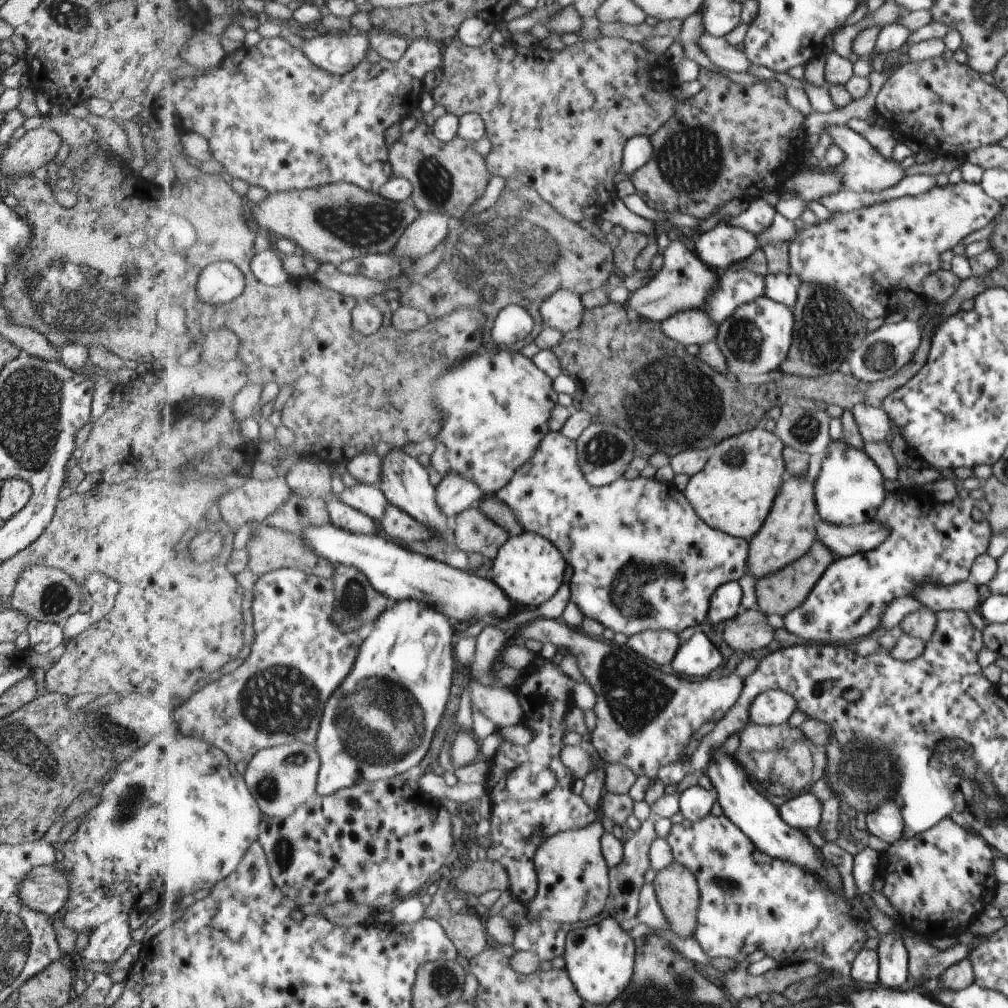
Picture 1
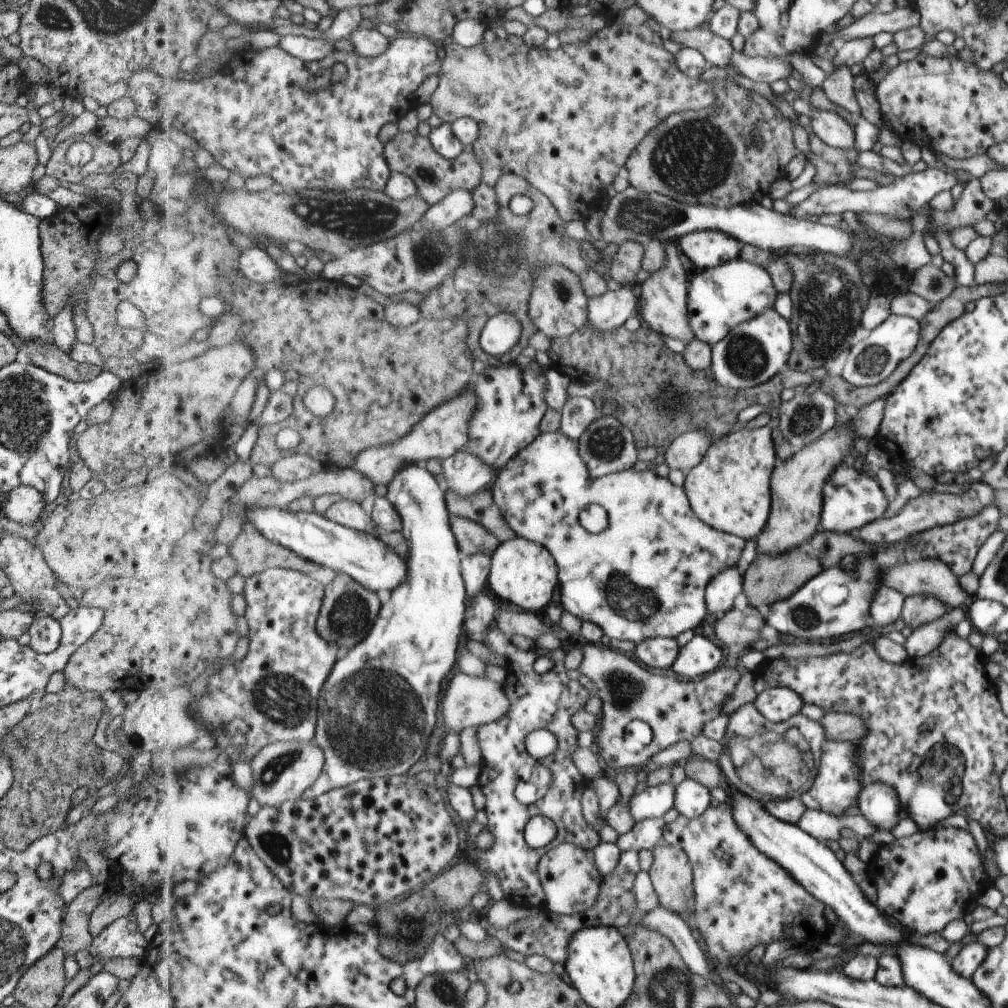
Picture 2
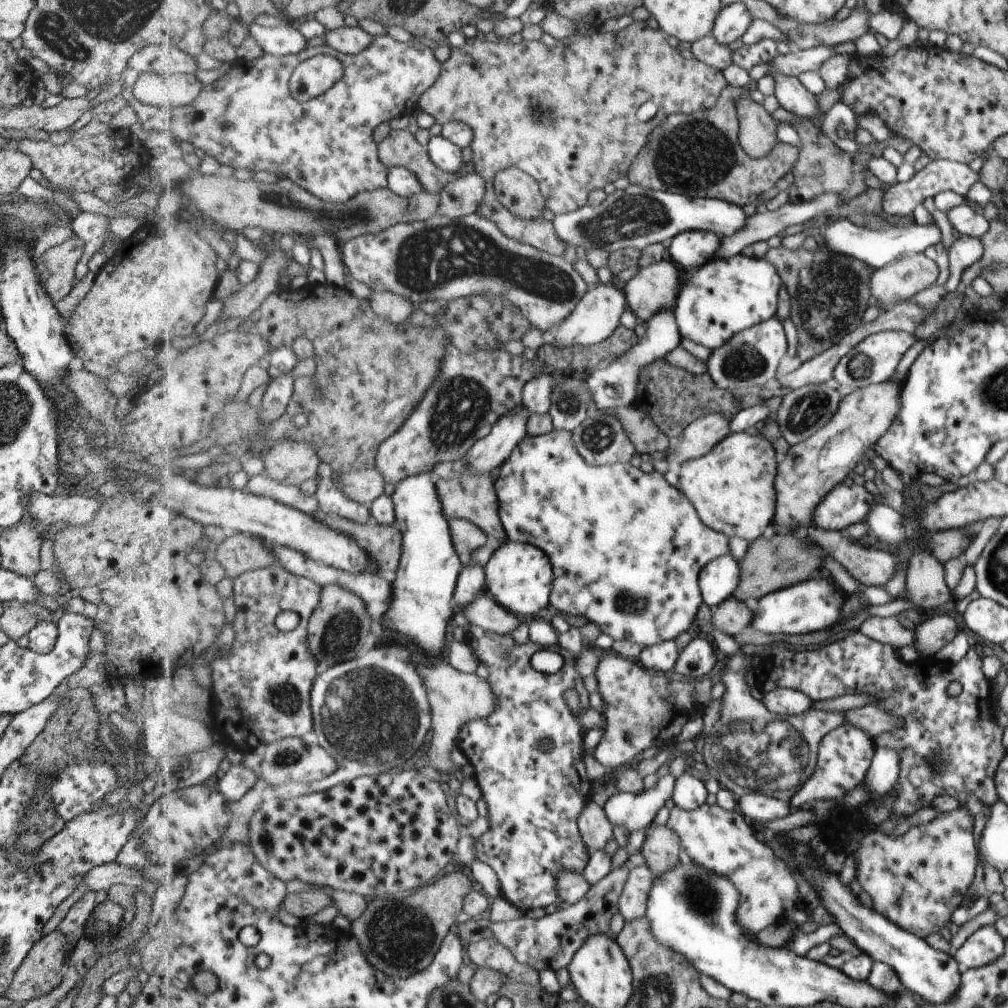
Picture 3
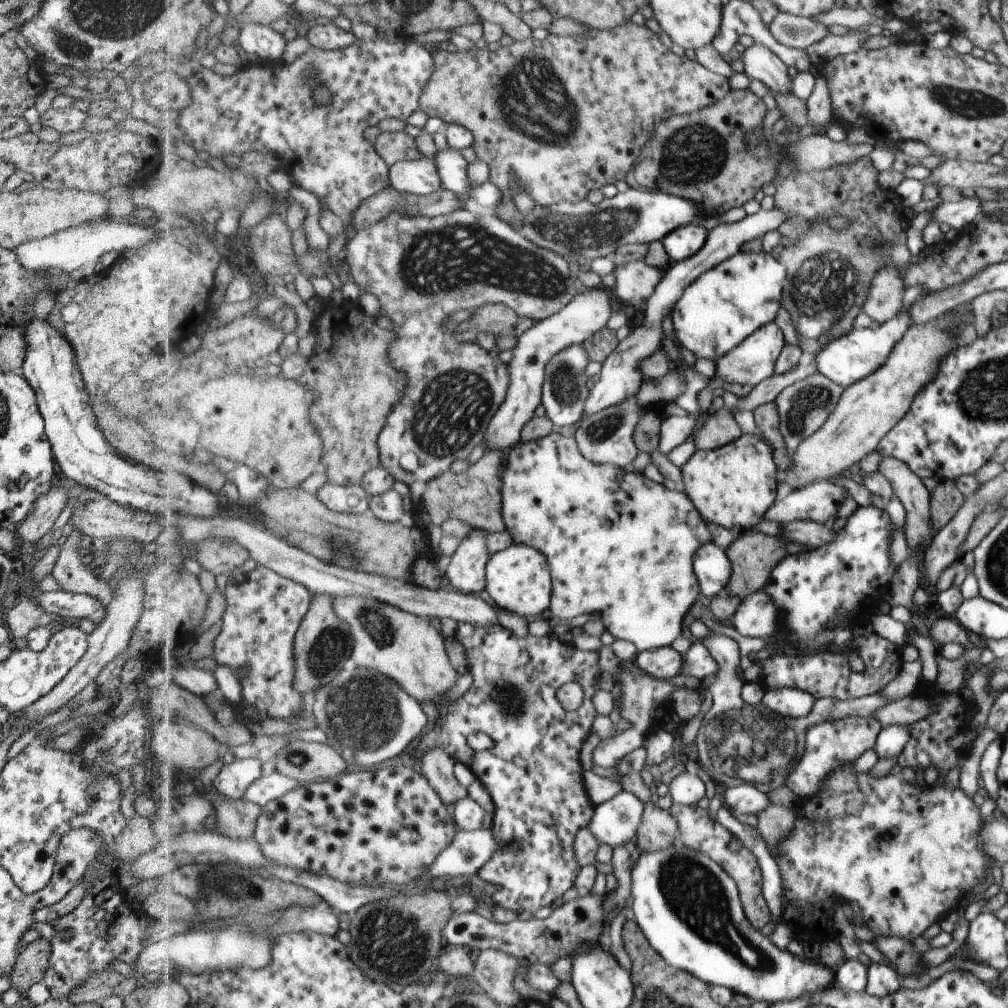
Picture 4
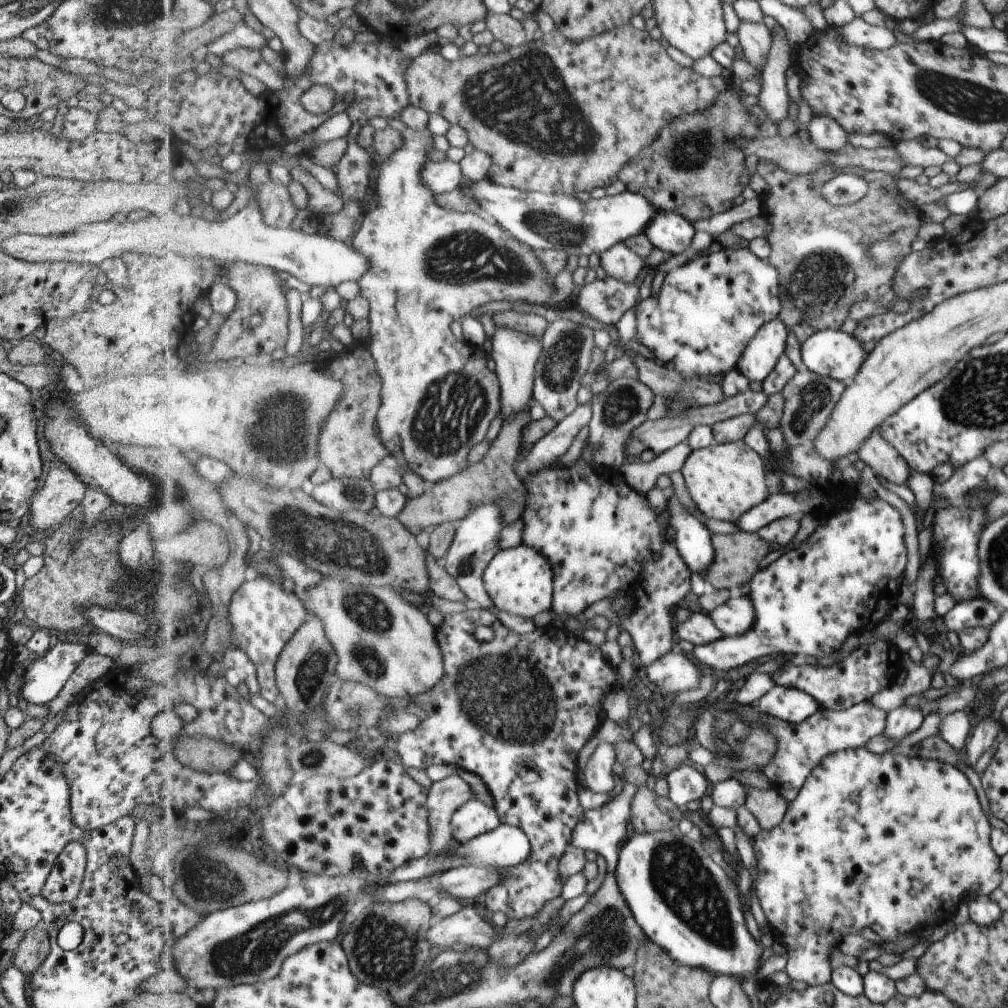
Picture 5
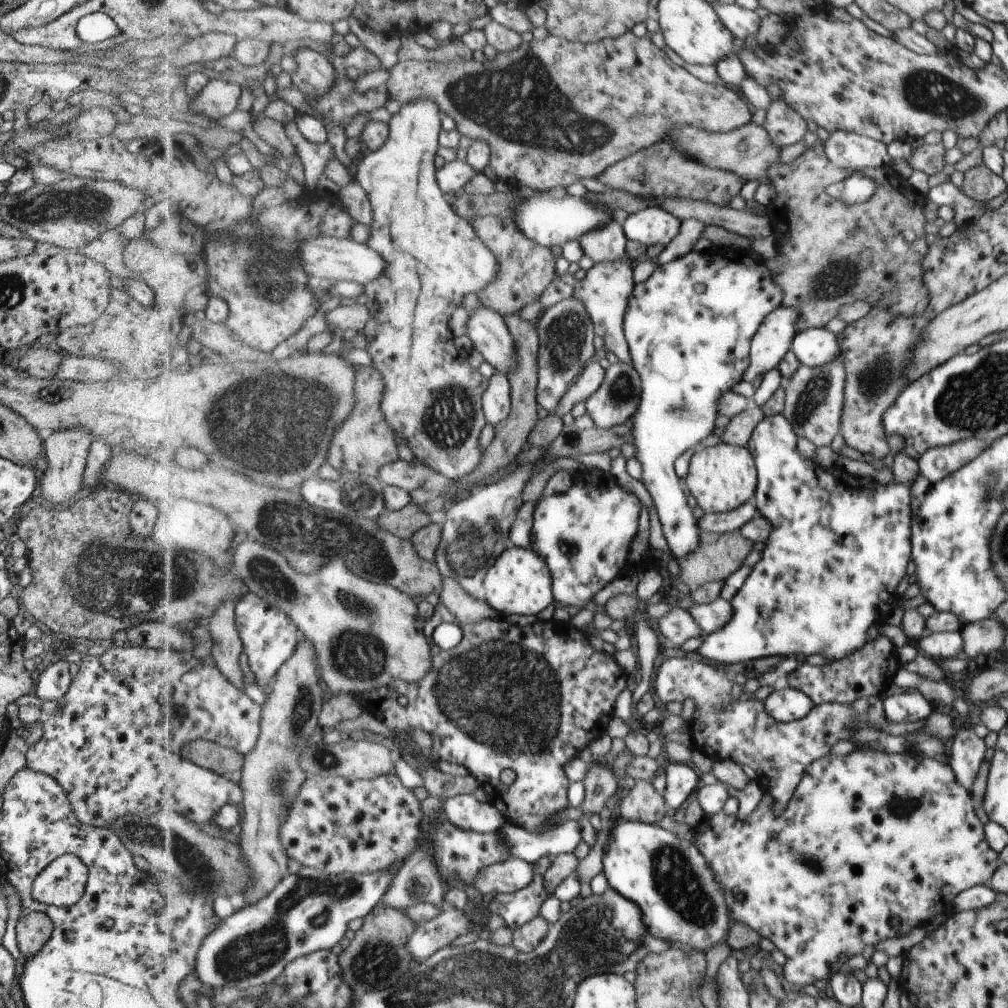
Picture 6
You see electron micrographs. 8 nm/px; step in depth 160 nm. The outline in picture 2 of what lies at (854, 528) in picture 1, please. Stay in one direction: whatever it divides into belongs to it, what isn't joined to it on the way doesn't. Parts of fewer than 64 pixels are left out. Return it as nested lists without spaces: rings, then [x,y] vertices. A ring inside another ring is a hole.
[[[982,482],[974,483],[964,496],[947,492],[937,493],[932,490],[932,492],[924,493],[918,498],[910,499],[895,516],[879,518],[878,521],[864,525],[850,534],[872,547],[898,543],[899,540],[907,539],[914,533],[919,533],[935,526],[954,524],[957,520],[977,515],[984,507],[990,508],[992,504],[993,488]]]

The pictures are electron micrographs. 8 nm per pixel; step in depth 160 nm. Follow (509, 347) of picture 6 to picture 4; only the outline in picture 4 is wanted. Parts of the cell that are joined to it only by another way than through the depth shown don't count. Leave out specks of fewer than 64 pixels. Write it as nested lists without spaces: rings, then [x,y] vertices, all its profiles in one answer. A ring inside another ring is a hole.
[[[604,288],[588,289],[582,292],[562,313],[538,322],[526,334],[518,338],[512,349],[510,365],[510,390],[508,398],[499,414],[496,414],[488,430],[485,444],[490,450],[508,453],[514,446],[522,443],[524,428],[536,417],[538,406],[543,404],[543,391],[546,385],[546,368],[550,360],[573,345],[585,343],[608,326],[614,314],[612,296]]]

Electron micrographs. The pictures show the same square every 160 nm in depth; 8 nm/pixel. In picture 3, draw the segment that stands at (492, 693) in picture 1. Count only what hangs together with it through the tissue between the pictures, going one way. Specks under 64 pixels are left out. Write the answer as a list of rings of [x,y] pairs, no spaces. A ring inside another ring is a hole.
[[[415,653],[415,659],[429,688],[434,716],[434,736],[428,755],[431,765],[442,773],[443,779],[447,780],[448,774],[453,773],[457,768],[452,760],[452,753],[464,728],[472,721],[489,719],[497,711],[496,691],[488,678],[458,670],[448,660],[448,656],[434,666],[429,664],[427,657],[422,657],[419,653]]]

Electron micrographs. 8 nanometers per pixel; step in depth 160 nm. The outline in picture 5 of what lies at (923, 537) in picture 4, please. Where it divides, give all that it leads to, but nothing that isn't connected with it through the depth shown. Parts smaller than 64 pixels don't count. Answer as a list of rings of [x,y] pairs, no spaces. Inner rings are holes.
[[[878,429],[861,447],[858,456],[872,468],[878,477],[885,478],[888,482],[894,482],[900,486],[907,486],[912,471],[908,462],[896,450],[896,447],[883,438]]]

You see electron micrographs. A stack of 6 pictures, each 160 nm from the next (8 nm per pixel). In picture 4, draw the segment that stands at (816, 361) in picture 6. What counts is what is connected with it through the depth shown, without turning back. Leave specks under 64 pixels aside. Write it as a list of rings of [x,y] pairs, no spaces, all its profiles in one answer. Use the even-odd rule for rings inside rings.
[[[915,285],[905,289],[902,298],[902,309],[894,318],[882,325],[875,325],[866,329],[853,329],[847,334],[828,342],[824,350],[820,350],[816,355],[818,360],[818,370],[821,374],[828,376],[833,382],[839,383],[847,388],[855,385],[856,382],[863,381],[870,374],[876,373],[884,362],[888,361],[888,356],[892,353],[892,348],[902,340],[906,330],[912,325],[912,320],[908,316],[908,308],[922,297],[923,285]]]

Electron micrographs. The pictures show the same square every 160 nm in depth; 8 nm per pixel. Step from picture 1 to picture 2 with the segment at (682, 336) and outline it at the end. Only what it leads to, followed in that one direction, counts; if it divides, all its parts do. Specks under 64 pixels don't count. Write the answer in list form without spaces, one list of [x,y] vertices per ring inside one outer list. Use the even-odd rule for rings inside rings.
[[[680,240],[671,243],[669,249],[670,262],[667,267],[653,273],[646,282],[637,286],[641,300],[639,317],[643,323],[650,325],[652,329],[662,335],[691,342],[690,340],[693,341],[697,338],[691,325],[691,310],[689,308],[692,276],[682,262],[682,253],[684,252]]]

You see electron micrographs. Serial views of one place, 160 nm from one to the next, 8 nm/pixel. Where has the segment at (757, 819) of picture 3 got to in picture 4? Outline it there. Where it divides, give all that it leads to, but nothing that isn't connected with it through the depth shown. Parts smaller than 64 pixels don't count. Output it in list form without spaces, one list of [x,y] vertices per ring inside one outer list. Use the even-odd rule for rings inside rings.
[[[745,783],[742,786],[730,786],[722,790],[724,805],[738,814],[762,814],[772,806],[772,800],[758,786]]]

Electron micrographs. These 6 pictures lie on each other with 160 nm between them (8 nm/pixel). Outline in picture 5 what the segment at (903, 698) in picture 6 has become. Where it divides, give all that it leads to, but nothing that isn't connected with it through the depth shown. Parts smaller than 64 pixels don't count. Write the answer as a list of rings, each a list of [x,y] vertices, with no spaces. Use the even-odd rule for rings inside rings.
[[[904,704],[887,714],[883,734],[886,738],[901,741],[904,737],[919,730],[924,723],[924,718],[924,714],[919,709],[912,709]]]

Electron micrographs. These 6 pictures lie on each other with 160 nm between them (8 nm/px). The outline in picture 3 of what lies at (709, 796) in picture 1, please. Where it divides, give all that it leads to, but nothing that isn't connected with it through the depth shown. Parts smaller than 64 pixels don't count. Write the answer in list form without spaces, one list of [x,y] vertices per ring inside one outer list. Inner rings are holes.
[[[684,772],[677,780],[673,799],[684,810],[695,811],[708,802],[708,796],[710,790],[704,781],[695,774]]]

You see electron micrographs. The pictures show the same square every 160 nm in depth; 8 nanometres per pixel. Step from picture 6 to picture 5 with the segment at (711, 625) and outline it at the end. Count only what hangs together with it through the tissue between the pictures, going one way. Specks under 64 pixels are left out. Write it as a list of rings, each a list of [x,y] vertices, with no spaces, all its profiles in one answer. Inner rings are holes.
[[[735,594],[732,600],[710,615],[726,636],[741,636],[755,628],[757,621],[755,600],[750,594]]]

